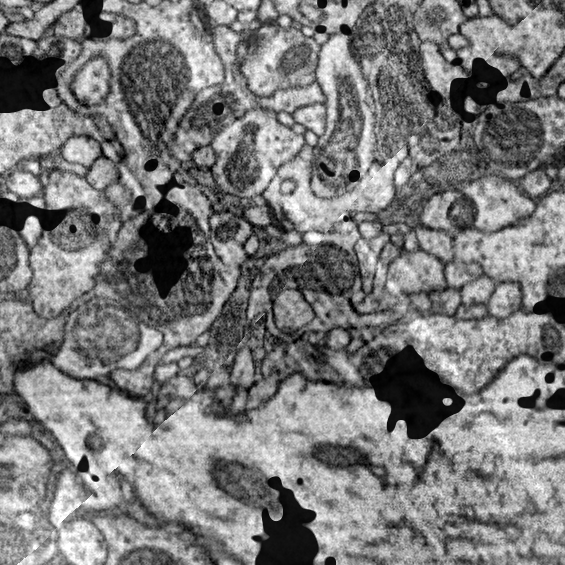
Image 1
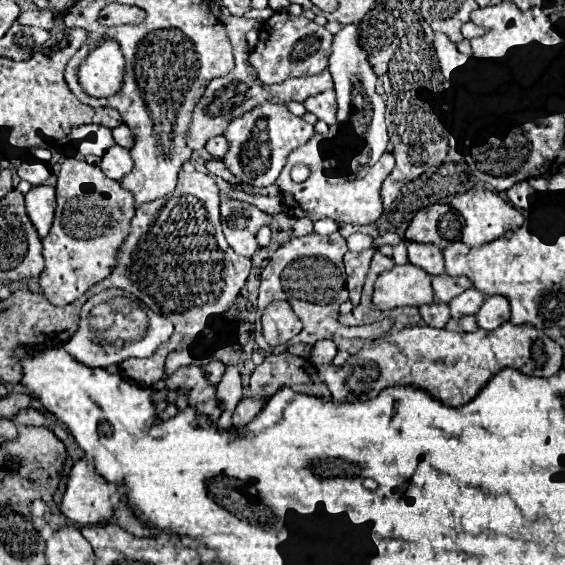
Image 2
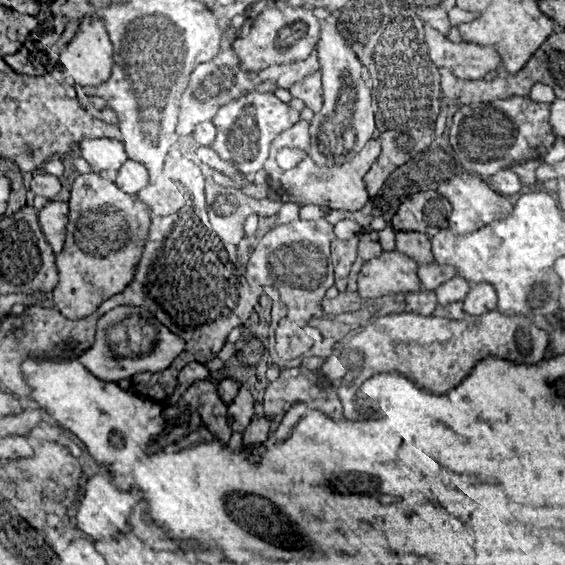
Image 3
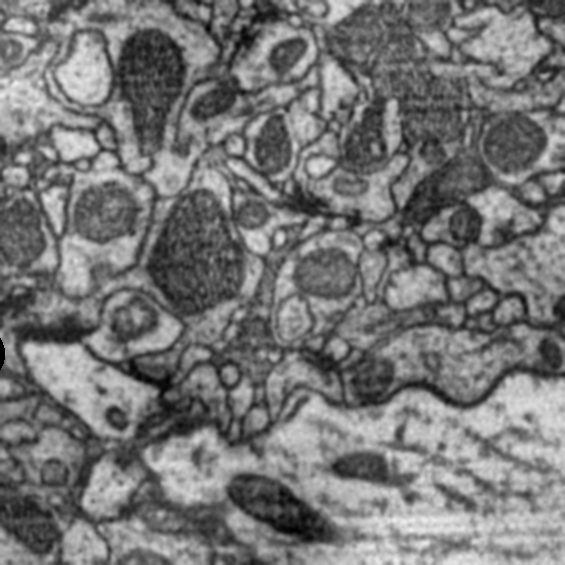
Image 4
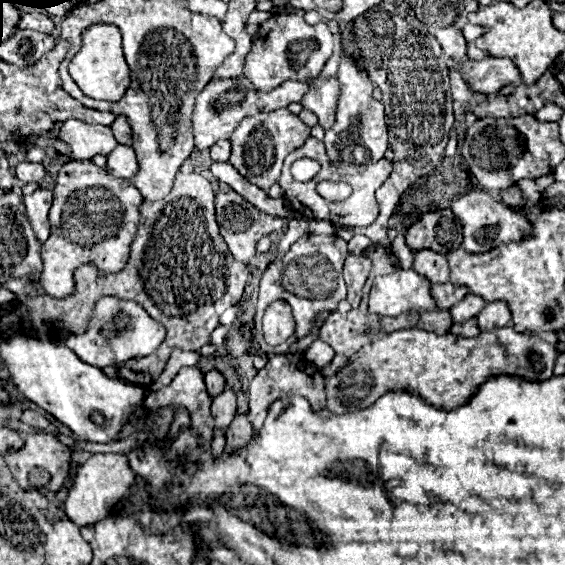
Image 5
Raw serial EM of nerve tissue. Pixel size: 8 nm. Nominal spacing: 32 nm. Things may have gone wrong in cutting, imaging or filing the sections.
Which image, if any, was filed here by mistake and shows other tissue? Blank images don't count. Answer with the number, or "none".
none

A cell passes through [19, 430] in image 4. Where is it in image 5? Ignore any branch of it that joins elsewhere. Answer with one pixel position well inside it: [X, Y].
[0, 439]

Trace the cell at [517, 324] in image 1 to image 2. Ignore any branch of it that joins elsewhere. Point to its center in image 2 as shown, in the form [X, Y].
[453, 367]

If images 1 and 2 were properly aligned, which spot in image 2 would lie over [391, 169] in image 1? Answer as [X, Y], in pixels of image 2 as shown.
[380, 180]

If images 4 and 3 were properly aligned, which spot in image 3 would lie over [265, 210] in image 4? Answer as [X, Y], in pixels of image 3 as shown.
[237, 200]

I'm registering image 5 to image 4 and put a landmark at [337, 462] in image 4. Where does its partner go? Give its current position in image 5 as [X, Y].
[322, 466]

